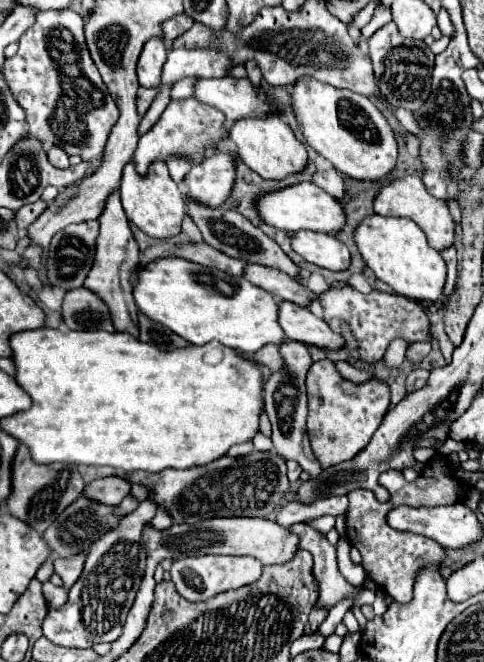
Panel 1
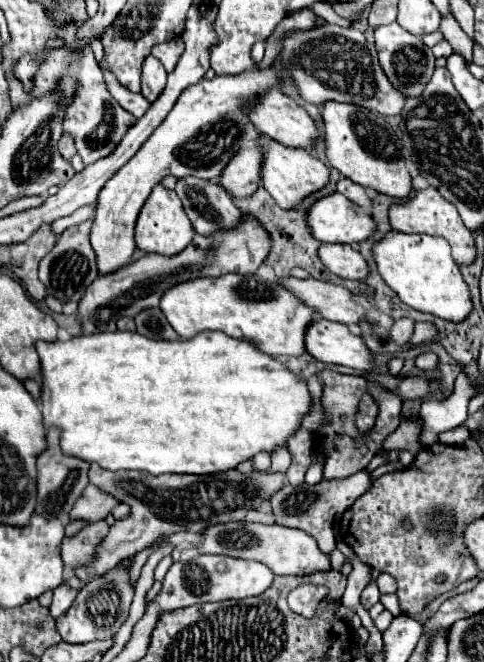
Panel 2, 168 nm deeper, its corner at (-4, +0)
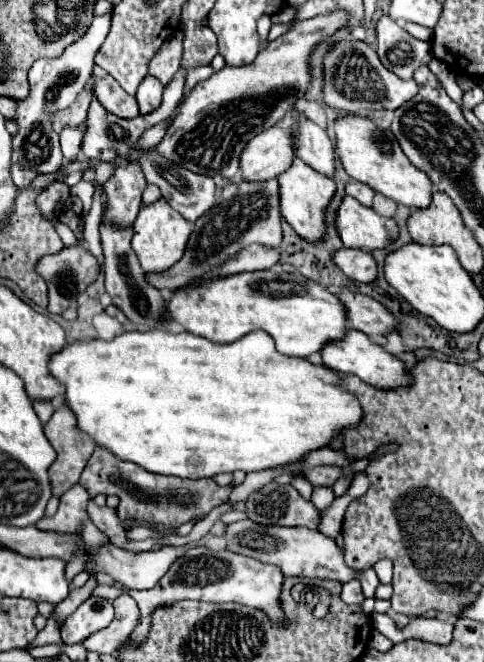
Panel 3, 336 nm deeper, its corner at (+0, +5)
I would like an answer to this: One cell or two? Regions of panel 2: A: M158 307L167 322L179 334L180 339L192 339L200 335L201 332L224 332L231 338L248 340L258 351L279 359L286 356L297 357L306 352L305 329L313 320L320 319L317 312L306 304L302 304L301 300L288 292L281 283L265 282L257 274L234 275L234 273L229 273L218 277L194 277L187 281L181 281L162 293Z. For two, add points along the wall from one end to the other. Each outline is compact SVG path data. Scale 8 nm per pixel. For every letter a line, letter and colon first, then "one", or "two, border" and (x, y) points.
A: one

